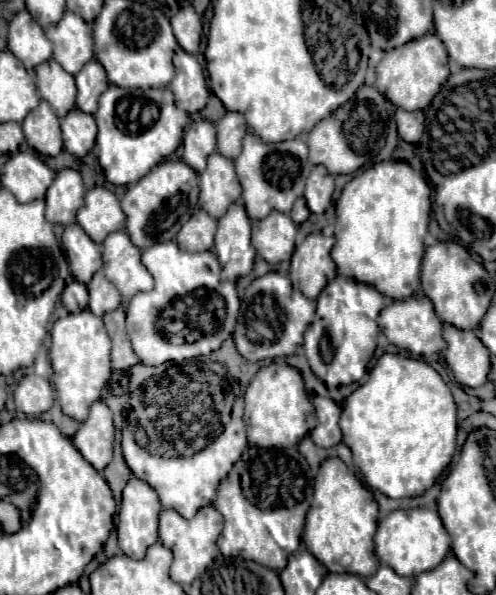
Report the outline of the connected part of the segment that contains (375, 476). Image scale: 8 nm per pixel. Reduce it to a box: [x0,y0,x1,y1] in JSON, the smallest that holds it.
[340,354,456,498]

